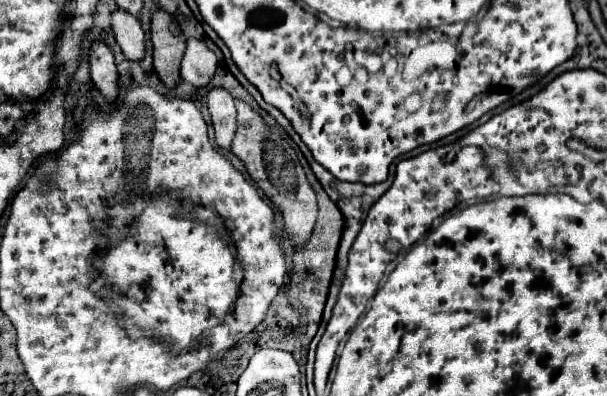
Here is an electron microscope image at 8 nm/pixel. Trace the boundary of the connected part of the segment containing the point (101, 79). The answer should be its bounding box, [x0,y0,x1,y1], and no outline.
[90,43,118,103]

